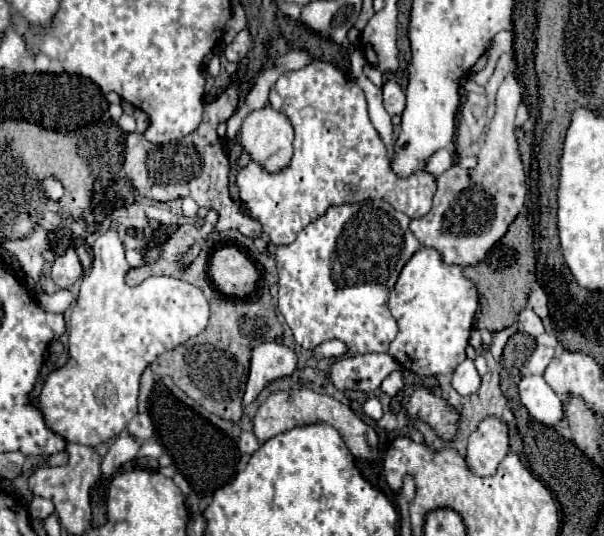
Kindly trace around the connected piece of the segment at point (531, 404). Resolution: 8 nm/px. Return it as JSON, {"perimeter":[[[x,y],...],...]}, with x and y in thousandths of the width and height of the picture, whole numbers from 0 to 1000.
{"perimeter":[[[866,698],[859,709],[859,743],[876,772],[906,795],[919,795],[932,784],[932,754],[919,728],[902,713],[899,701]]]}

